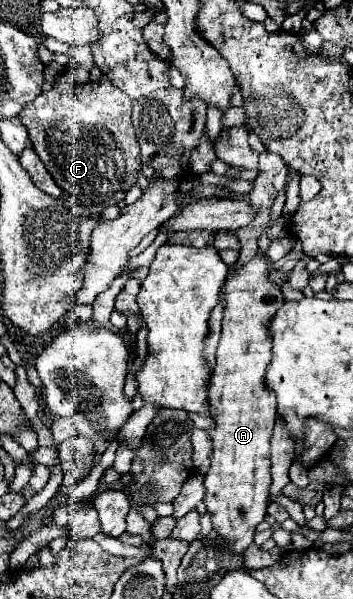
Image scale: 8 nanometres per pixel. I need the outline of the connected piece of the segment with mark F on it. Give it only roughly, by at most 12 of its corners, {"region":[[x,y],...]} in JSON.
{"region":[[72,71],[22,109],[56,185],[88,215],[142,169],[132,101]]}

